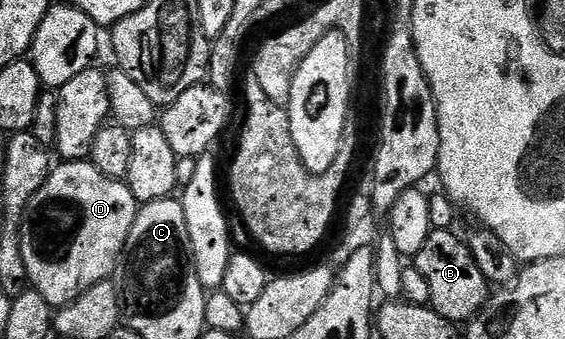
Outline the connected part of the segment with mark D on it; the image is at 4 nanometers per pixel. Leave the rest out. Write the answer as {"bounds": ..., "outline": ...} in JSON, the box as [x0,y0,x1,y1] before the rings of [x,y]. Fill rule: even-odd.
{"bounds":[20,160,140,310],"outline":[[[71,160],[59,163],[59,165],[59,168],[57,165],[51,171],[49,178],[44,182],[44,186],[40,186],[40,190],[36,190],[36,194],[32,194],[32,198],[22,215],[22,229],[20,229],[20,250],[26,267],[26,280],[29,287],[38,292],[40,298],[44,298],[44,302],[48,302],[51,309],[54,310],[60,309],[66,304],[71,304],[73,300],[80,298],[80,294],[84,294],[84,290],[92,290],[92,286],[96,286],[96,282],[111,279],[115,275],[118,260],[121,257],[121,252],[125,250],[125,242],[128,241],[132,222],[136,222],[136,214],[140,207],[137,198],[134,197],[125,180],[113,180],[104,174],[100,174],[100,170],[96,170],[96,166],[92,166],[86,160]]]}

